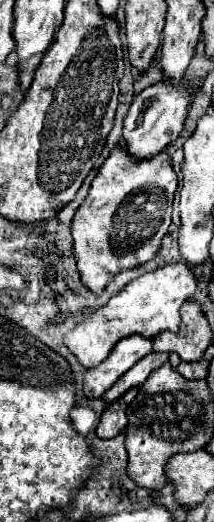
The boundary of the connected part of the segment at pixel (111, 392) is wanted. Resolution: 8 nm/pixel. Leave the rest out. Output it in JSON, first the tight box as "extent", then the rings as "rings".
{"extent":[102,352,168,404],"rings":[[[152,352],[152,354],[144,356],[136,366],[132,366],[132,370],[128,370],[128,374],[124,374],[124,378],[118,378],[118,382],[112,388],[108,388],[108,392],[102,394],[102,400],[108,404],[116,402],[116,398],[124,396],[124,392],[128,392],[130,388],[140,386],[150,376],[152,370],[160,368],[166,362],[168,362],[168,354]]]}

